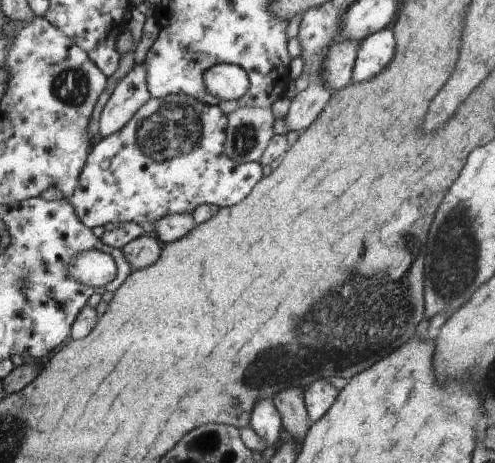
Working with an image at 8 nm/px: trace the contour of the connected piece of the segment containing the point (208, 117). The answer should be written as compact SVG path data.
M187 94L151 98L135 117L116 134L93 146L88 163L80 176L80 185L70 202L83 223L90 228L125 222L155 224L169 214L194 214L205 204L233 206L245 200L265 176L260 162L234 162L225 150L228 142L228 116L218 105L201 102Z

